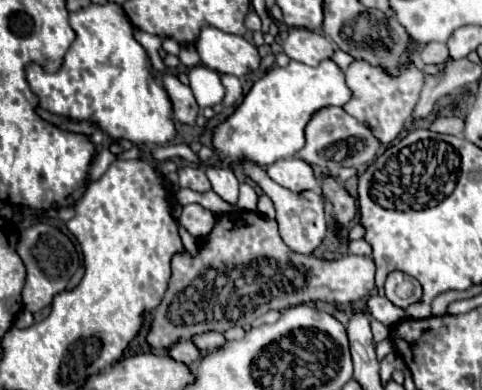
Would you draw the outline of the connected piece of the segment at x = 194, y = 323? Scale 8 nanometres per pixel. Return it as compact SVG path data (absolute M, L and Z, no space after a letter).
M229 213L217 217L215 229L203 237L197 257L189 253L175 255L171 261L171 281L161 305L153 313L151 331L147 341L155 349L169 349L179 339L189 339L195 333L203 331L225 331L235 325L249 325L257 317L265 315L271 309L287 309L299 303L309 301L327 301L327 303L353 303L363 297L369 297L375 289L375 263L371 257L361 257L349 253L337 261L319 261L313 255L299 255L287 249L281 241L277 223L265 219L257 213Z

